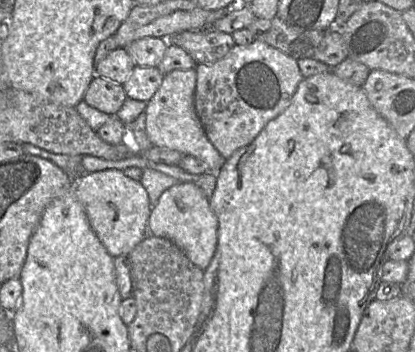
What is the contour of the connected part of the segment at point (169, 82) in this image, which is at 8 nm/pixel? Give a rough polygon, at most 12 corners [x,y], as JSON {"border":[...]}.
{"border":[[195,68],[164,75],[146,103],[155,147],[217,173],[225,160],[194,107]]}

